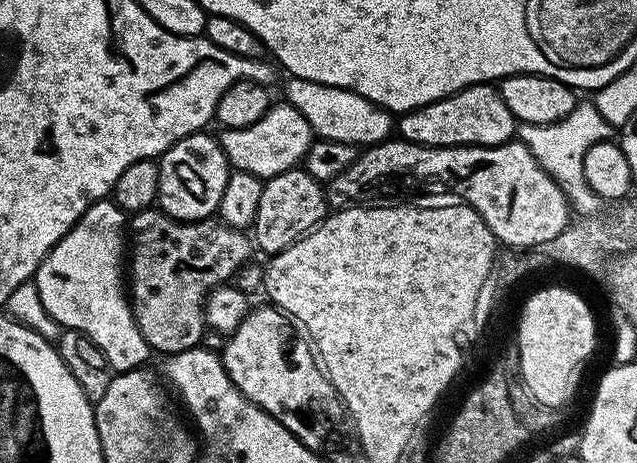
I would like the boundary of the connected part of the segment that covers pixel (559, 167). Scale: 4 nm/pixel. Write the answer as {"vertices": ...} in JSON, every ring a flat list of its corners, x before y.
{"vertices":[[590,99,579,100,572,113,558,122,552,122,548,125,521,123,516,129,517,140,525,144,532,155,536,157,537,163,557,181,562,192,565,193,566,199,572,205,584,203,589,198,592,200,590,209,587,209,586,213,587,216,593,218,603,212,606,201,593,194,591,186,588,185,587,178,584,177,583,159,592,145,607,142,613,133,614,129,610,123,604,121,604,117,600,116,599,110]]}

